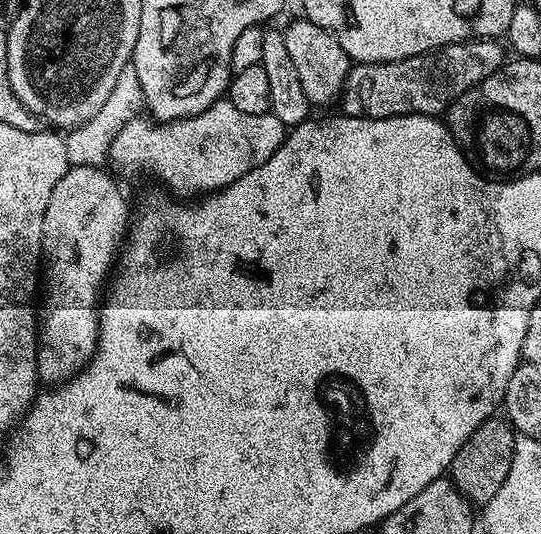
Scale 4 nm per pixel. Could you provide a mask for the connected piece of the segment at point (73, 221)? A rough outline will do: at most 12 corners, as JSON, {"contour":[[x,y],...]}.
{"contour":[[75,166],[43,210],[37,379],[93,359],[131,223],[118,181]]}

